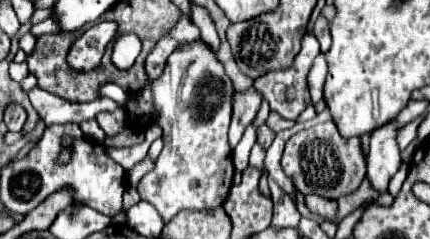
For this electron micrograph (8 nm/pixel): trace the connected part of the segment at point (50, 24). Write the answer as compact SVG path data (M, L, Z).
M50 16L45 21L33 25L30 29L30 33L34 36L39 36L42 34L56 34L59 32L58 22L55 17Z

